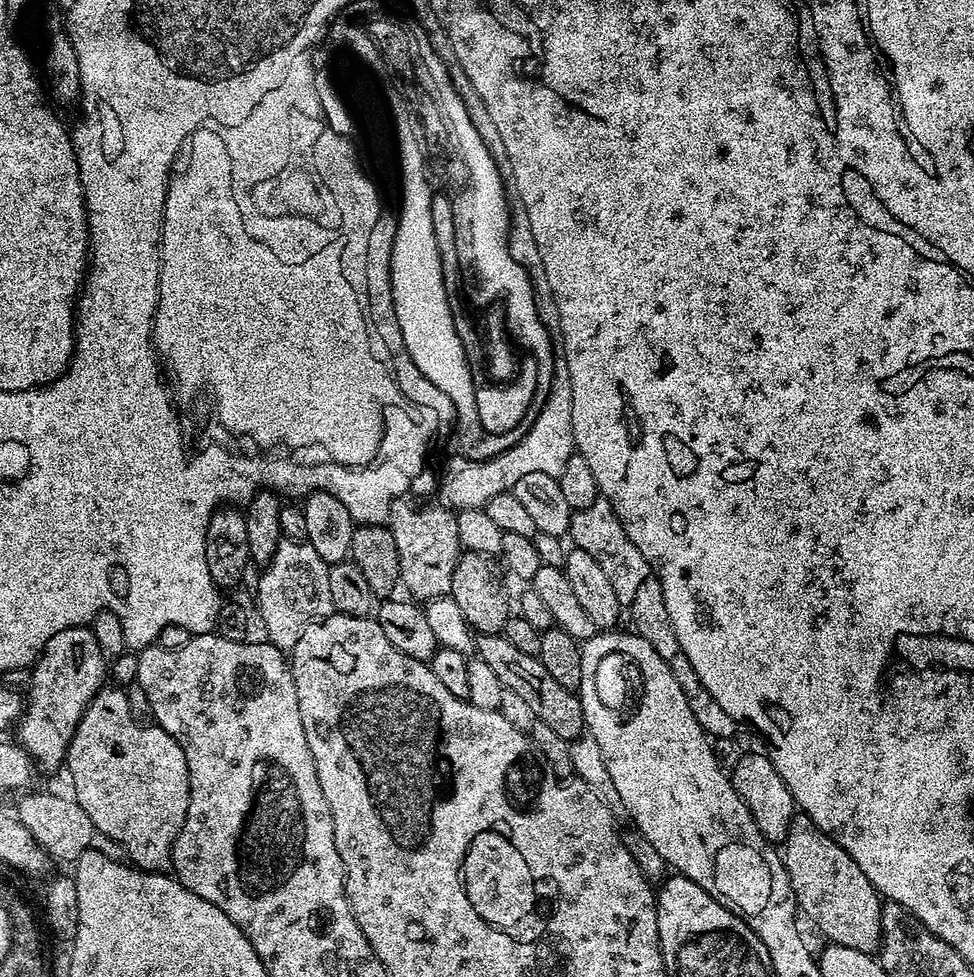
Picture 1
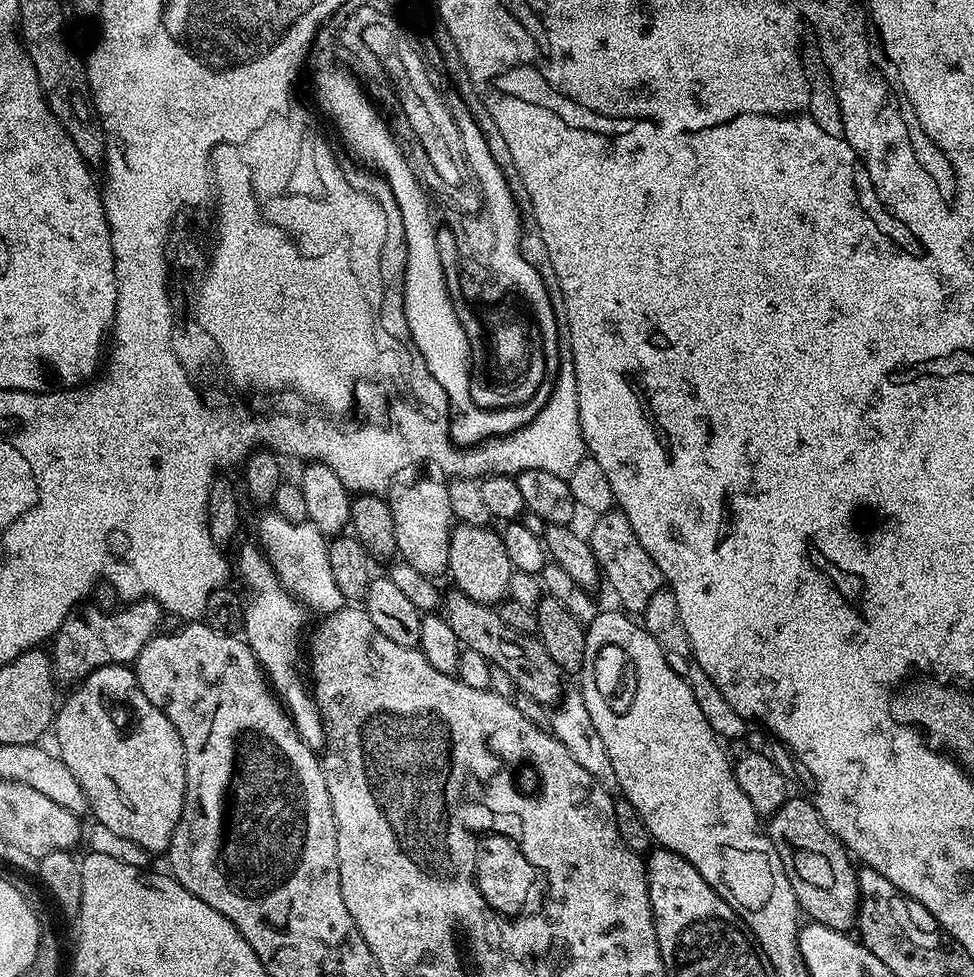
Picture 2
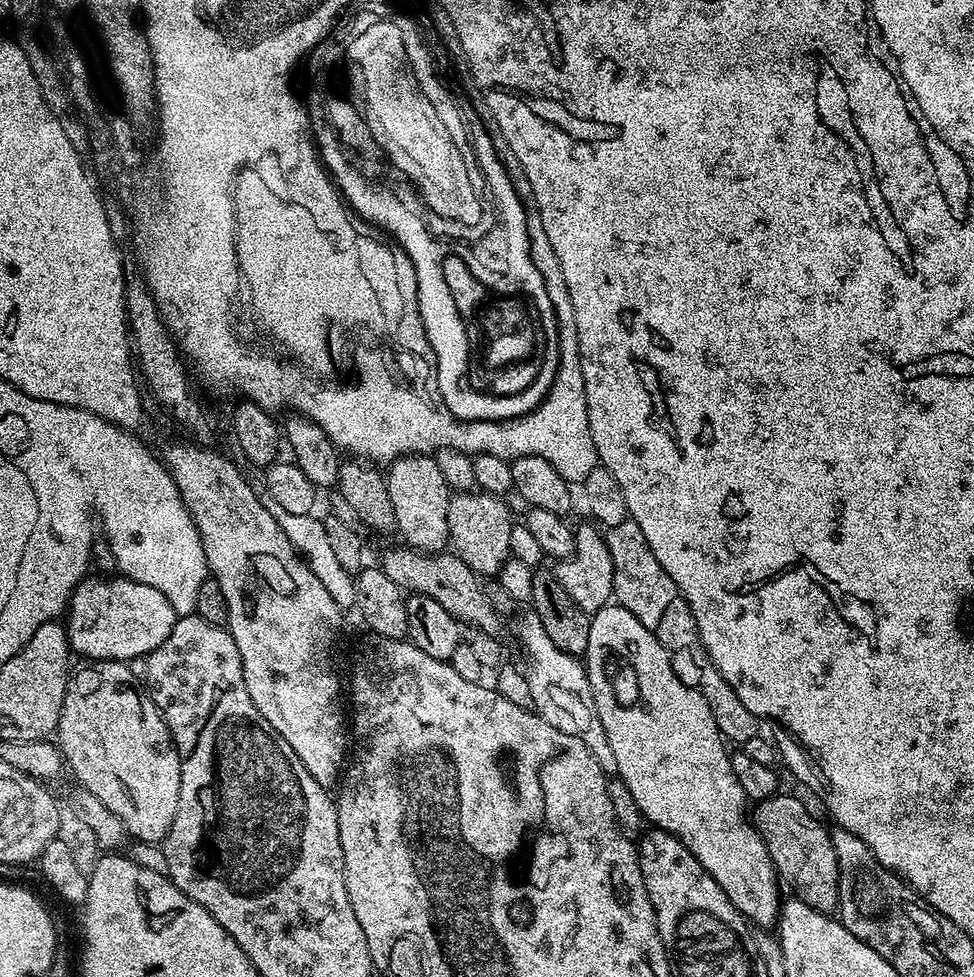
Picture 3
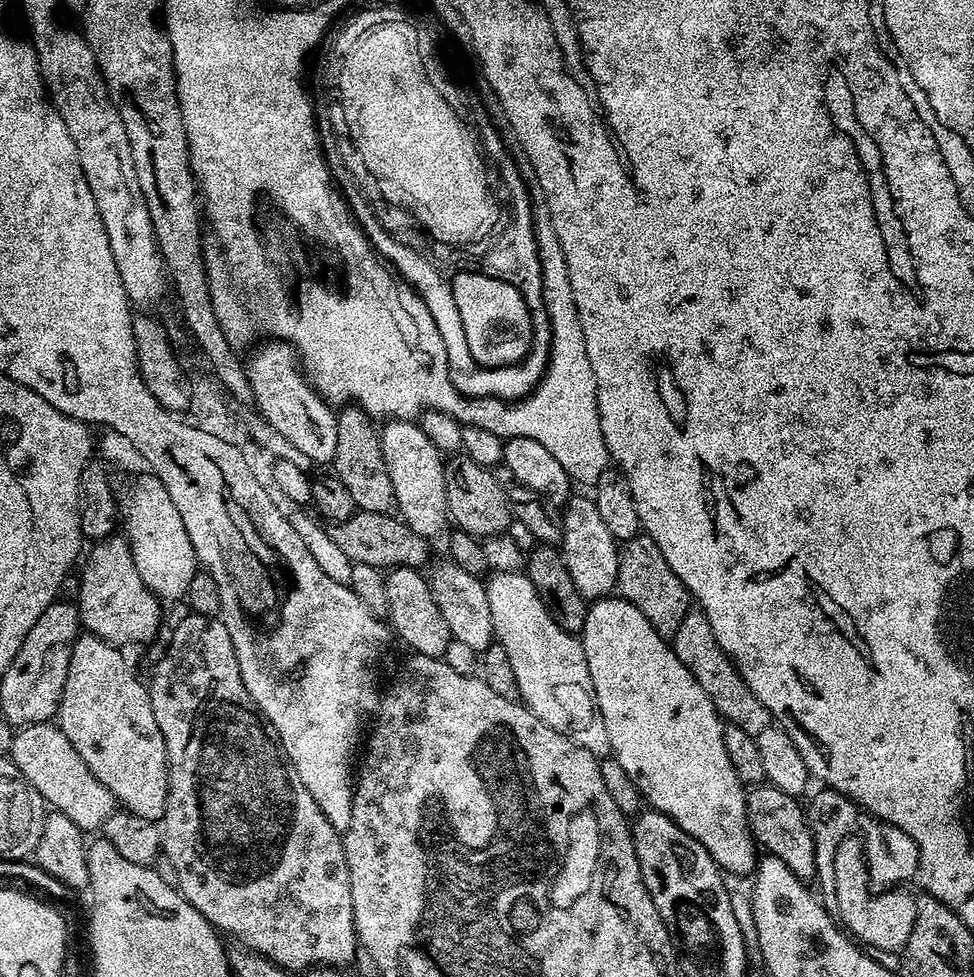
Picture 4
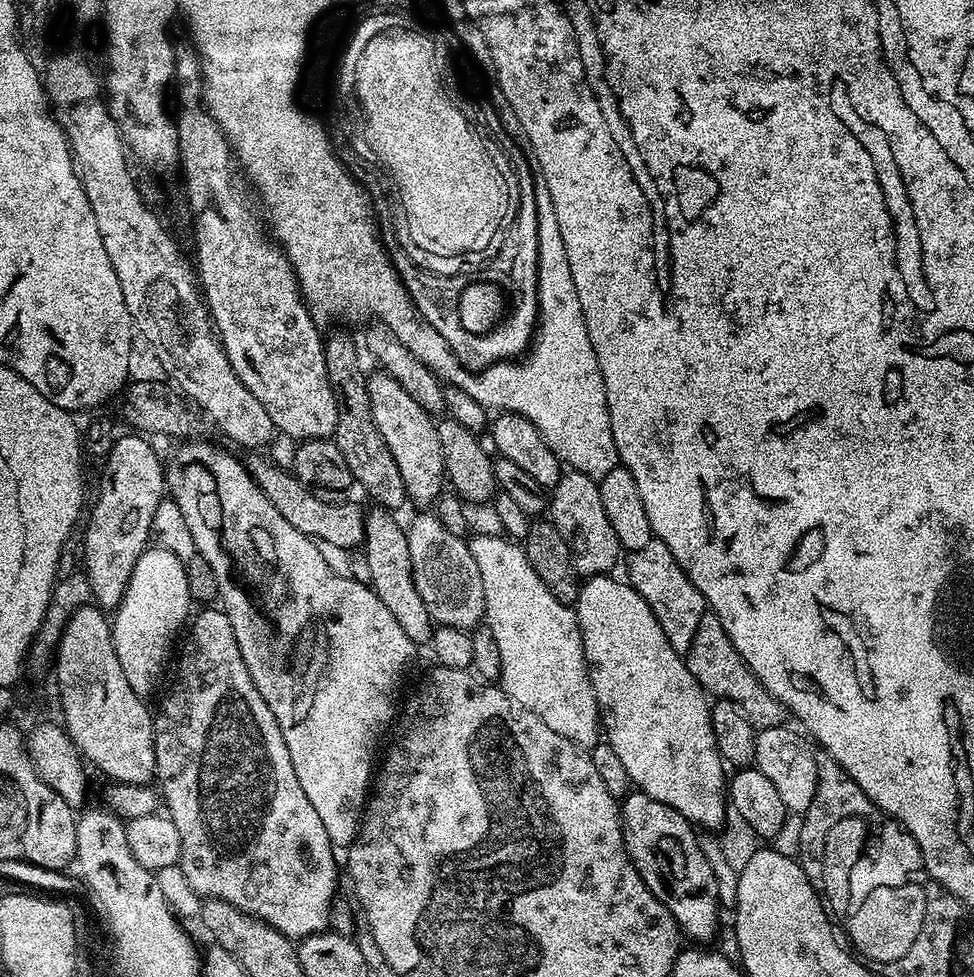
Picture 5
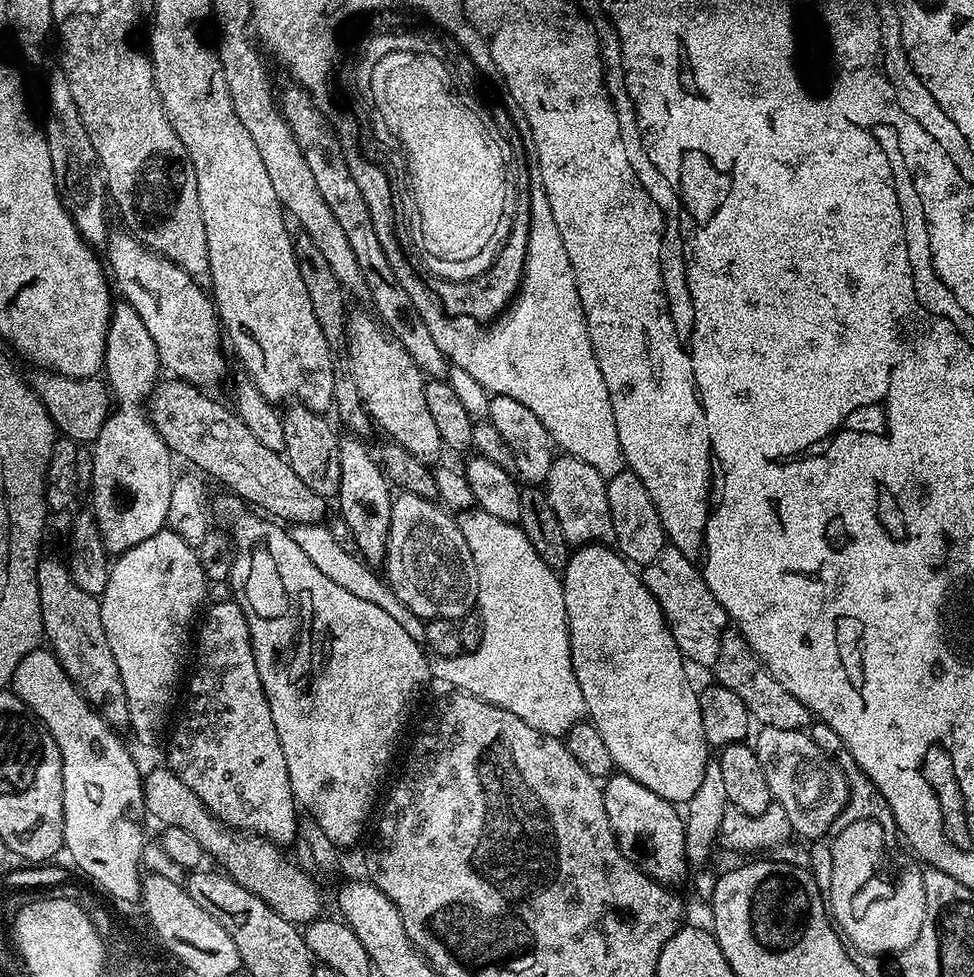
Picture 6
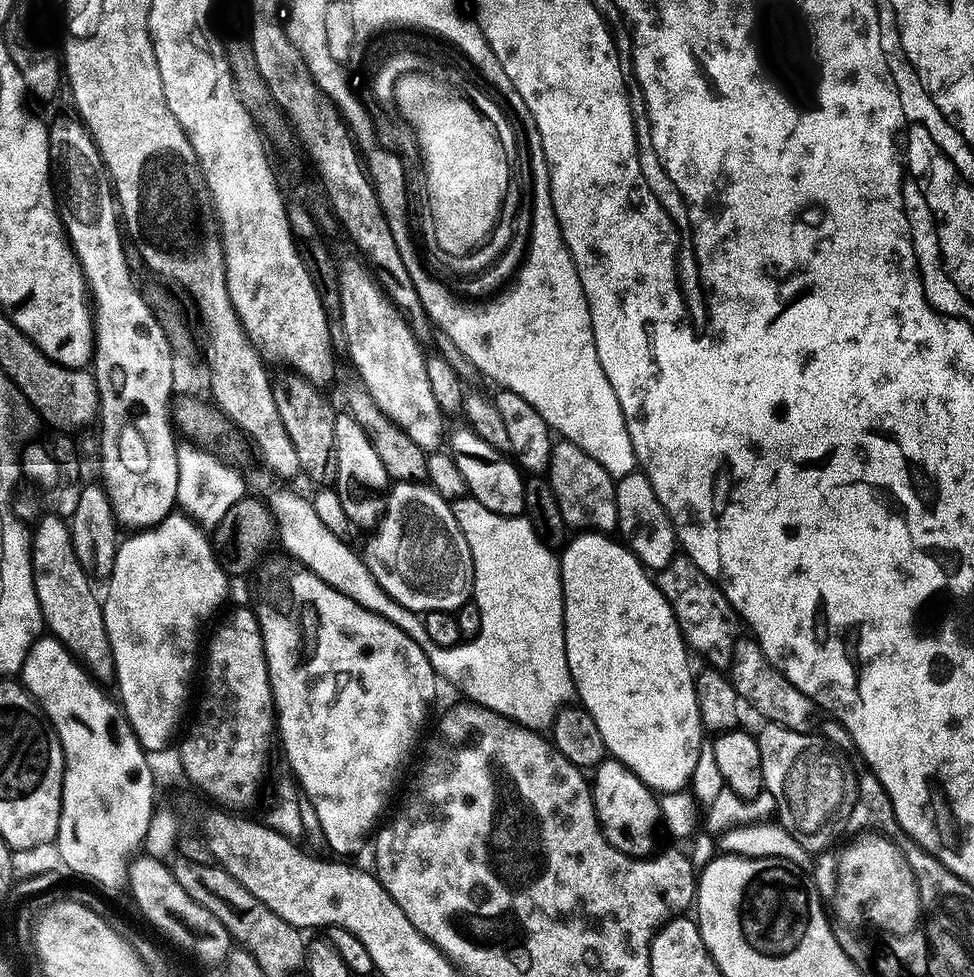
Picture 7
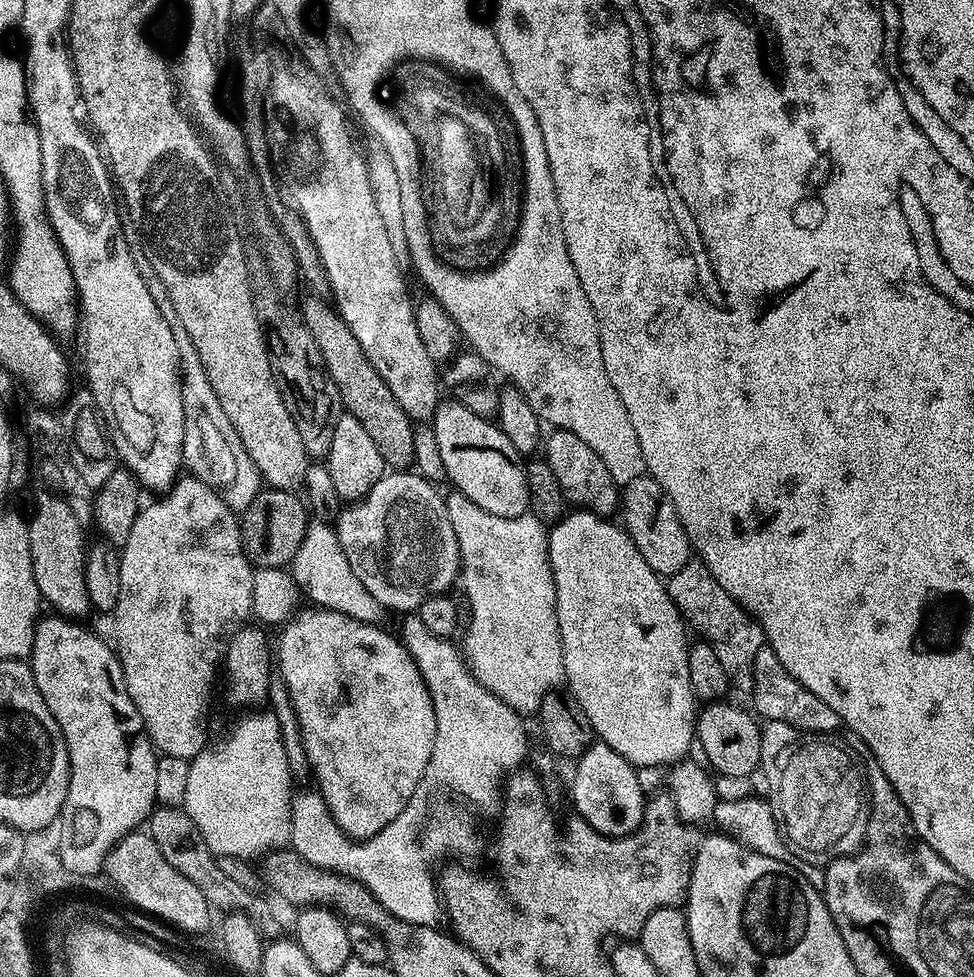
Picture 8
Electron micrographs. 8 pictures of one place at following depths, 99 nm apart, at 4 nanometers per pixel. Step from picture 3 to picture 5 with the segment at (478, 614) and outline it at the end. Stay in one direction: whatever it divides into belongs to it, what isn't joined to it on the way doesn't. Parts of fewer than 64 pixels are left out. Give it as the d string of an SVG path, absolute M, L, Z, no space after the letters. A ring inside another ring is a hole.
M260 454L253 456L256 457L252 461L250 459L247 461L248 471L256 479L256 485L262 490L262 494L266 494L266 498L270 498L274 510L278 510L278 514L282 514L282 518L286 518L286 522L290 522L290 526L294 526L294 530L302 530L302 534L311 536L317 542L325 540L331 545L347 550L363 545L364 517L366 515L363 507L360 509L358 505L352 504L353 502L343 504L322 502L322 498L315 496L312 489L303 484L289 469L277 468L275 463L269 462L267 459L264 461Z

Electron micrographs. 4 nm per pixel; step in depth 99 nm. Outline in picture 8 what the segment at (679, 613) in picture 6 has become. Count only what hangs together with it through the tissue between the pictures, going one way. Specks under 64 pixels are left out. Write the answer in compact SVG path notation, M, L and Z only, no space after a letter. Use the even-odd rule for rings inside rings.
M698 558L690 559L678 574L667 577L666 587L670 598L685 621L697 632L697 637L703 638L706 643L718 654L718 662L722 662L722 670L726 670L731 687L741 688L744 694L751 693L754 682L754 658L758 650L766 647L762 626L745 608L710 574L710 570Z

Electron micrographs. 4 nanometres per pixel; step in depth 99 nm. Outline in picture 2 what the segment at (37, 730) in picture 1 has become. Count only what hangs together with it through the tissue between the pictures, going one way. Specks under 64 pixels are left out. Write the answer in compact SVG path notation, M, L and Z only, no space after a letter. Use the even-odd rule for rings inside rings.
M147 598L125 603L111 611L98 609L92 602L73 608L70 615L64 617L50 644L52 668L56 671L57 681L61 685L71 685L85 680L95 668L135 661L142 646L161 631L160 616L160 605Z

